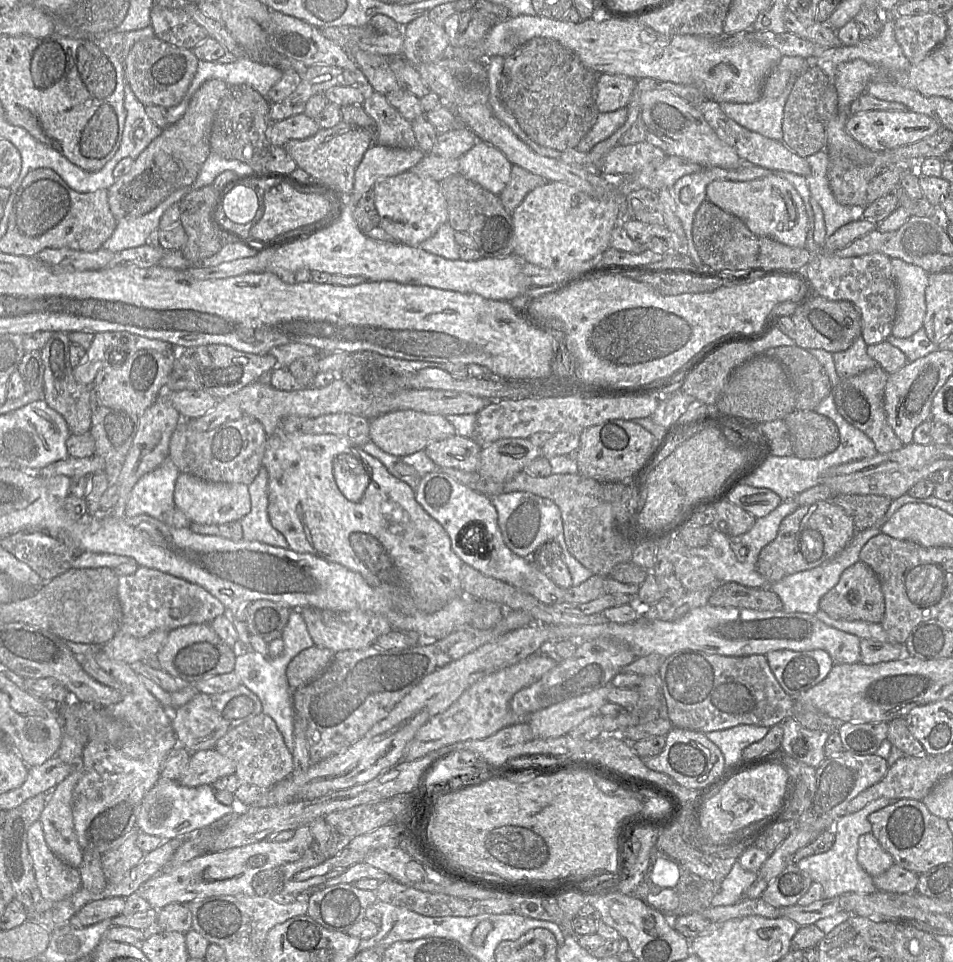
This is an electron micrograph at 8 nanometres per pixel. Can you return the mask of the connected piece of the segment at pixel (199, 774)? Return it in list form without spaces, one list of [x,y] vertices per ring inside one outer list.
[[[215,748],[191,754],[185,774],[179,782],[187,787],[212,785],[216,780],[235,774],[235,763]]]

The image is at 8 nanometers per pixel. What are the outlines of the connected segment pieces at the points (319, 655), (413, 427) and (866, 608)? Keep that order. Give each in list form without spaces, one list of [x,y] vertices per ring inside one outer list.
[[[312,646],[297,654],[288,664],[286,676],[289,686],[296,690],[317,679],[330,666],[336,652]]]
[[[395,410],[370,420],[370,441],[381,450],[395,456],[410,455],[424,450],[430,443],[452,437],[454,426],[441,414],[415,410]]]
[[[856,562],[848,567],[841,574],[838,583],[821,597],[819,609],[835,620],[881,624],[885,614],[885,601],[877,575],[867,564]]]

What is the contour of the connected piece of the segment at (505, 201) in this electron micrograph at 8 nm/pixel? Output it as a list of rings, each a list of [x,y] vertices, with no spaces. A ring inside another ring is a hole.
[[[512,165],[510,180],[498,197],[505,210],[512,214],[529,192],[547,182],[539,175],[533,174],[520,166]]]

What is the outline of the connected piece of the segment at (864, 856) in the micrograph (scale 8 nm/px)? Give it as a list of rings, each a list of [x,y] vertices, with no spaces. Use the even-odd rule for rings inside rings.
[[[871,832],[858,839],[857,861],[871,877],[885,872],[894,863],[892,856],[882,848]]]

